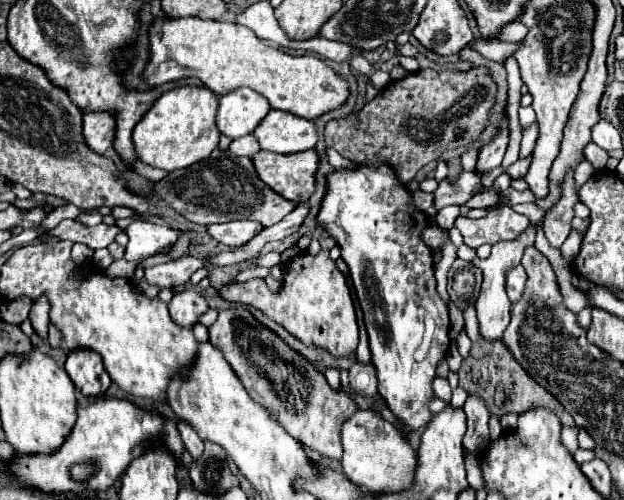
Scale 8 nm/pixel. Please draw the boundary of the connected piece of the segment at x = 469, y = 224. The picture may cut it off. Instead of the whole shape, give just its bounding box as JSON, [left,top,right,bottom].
[454,206,528,248]

